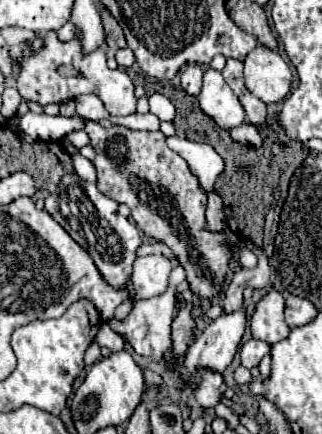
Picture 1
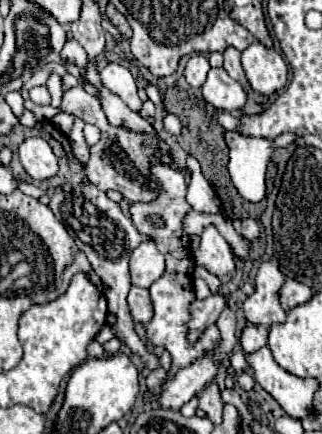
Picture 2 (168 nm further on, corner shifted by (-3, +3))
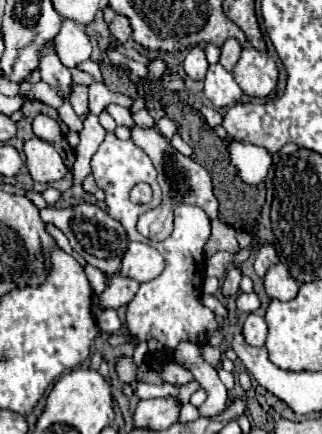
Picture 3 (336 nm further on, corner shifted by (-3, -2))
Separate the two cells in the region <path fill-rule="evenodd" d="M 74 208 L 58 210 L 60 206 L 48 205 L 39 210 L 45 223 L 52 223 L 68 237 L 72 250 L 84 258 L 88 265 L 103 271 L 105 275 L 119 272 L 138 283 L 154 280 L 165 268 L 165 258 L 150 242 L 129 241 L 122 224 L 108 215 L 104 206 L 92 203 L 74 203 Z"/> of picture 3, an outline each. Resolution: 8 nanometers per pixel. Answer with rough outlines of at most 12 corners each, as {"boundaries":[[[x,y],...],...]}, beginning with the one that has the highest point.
{"boundaries":[[[104,206],[39,210],[72,250],[105,275],[119,272],[129,240]],[[129,241],[120,273],[154,280],[165,258],[150,242]]]}

